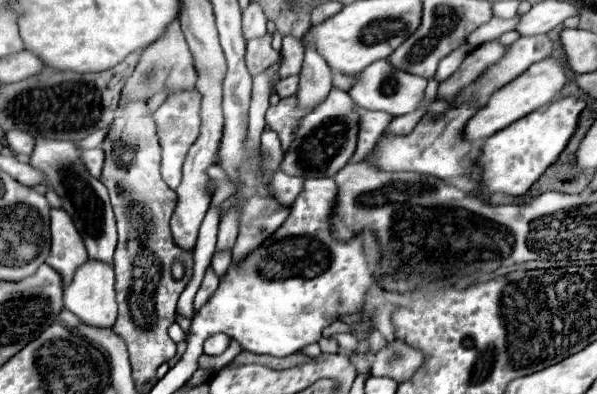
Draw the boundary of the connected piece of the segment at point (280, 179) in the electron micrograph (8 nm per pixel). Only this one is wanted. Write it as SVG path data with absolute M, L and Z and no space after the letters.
M277 170L269 182L269 196L279 206L291 206L297 192L301 192L301 184L303 184L303 178L285 176L285 172Z

